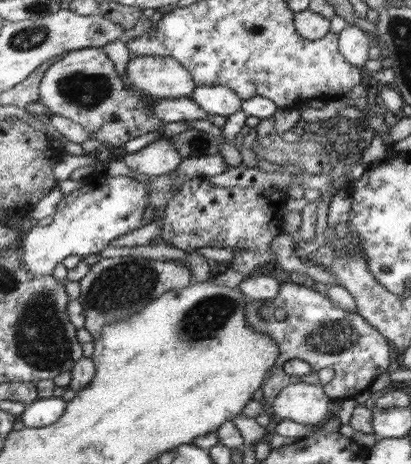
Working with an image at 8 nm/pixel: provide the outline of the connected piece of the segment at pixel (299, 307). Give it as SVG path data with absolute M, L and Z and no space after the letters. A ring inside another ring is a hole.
M281 281L278 295L273 298L265 300L250 300L248 299L245 305L245 320L250 327L253 327L255 331L269 335L278 346L279 354L274 367L270 369L268 378L262 383L262 391L264 392L263 403L272 404L274 400L282 390L287 386L294 383L308 383L321 385L318 375L319 370L324 368L330 368L334 371L333 381L327 385L322 386L325 390L325 394L335 401L350 400L350 393L356 397L358 393L363 393L368 389L368 385L378 377L382 375L388 365L390 365L390 342L385 338L369 322L364 319L360 314L353 311L346 311L334 304L332 300L326 294L322 294L318 289L314 287L308 288L301 284L296 284L291 281ZM264 306L270 308L270 319L264 320L258 316L258 310ZM276 308L282 308L286 311L286 318L284 320L276 320L274 317L274 311ZM289 359L302 359L306 361L312 367L312 374L304 375L303 377L294 377L294 375L287 375L284 372L284 363Z

